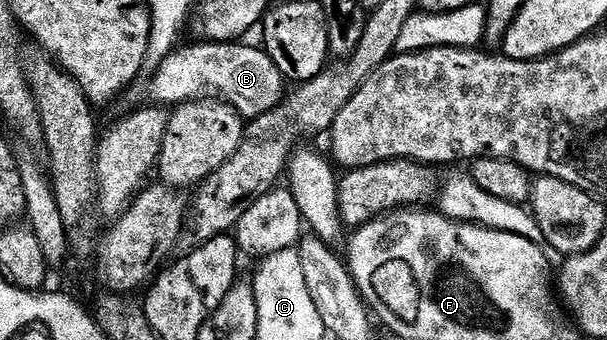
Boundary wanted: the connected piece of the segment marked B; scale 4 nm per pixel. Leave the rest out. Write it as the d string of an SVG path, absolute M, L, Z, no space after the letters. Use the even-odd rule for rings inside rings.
M201 40L198 46L182 45L174 49L173 53L158 65L161 67L149 86L154 100L157 101L154 103L184 104L202 100L224 100L246 120L263 117L271 112L280 106L285 98L287 80L264 49L257 47L256 50L253 46L241 45L245 44L240 41Z

